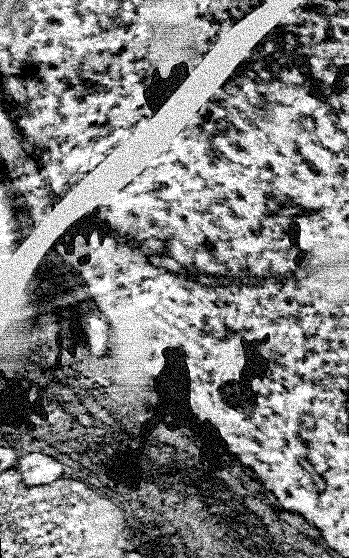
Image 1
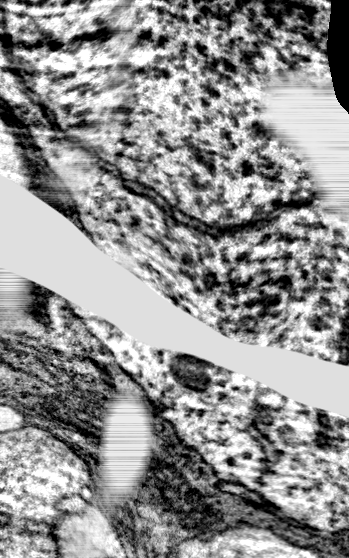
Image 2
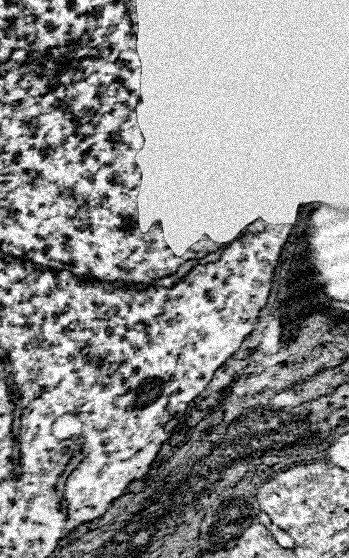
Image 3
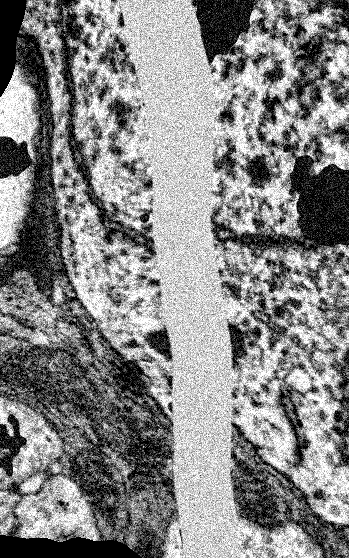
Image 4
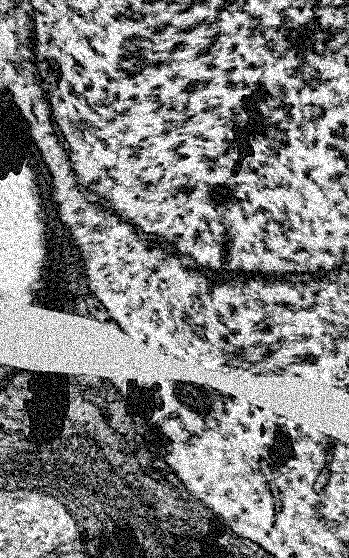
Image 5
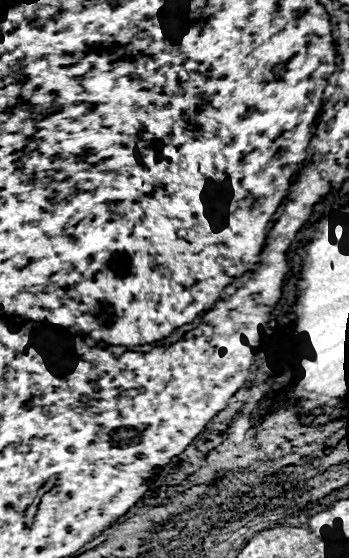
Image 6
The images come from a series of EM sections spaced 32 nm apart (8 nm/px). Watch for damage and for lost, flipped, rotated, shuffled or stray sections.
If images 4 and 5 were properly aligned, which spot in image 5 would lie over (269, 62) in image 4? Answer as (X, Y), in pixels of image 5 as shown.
(225, 109)

